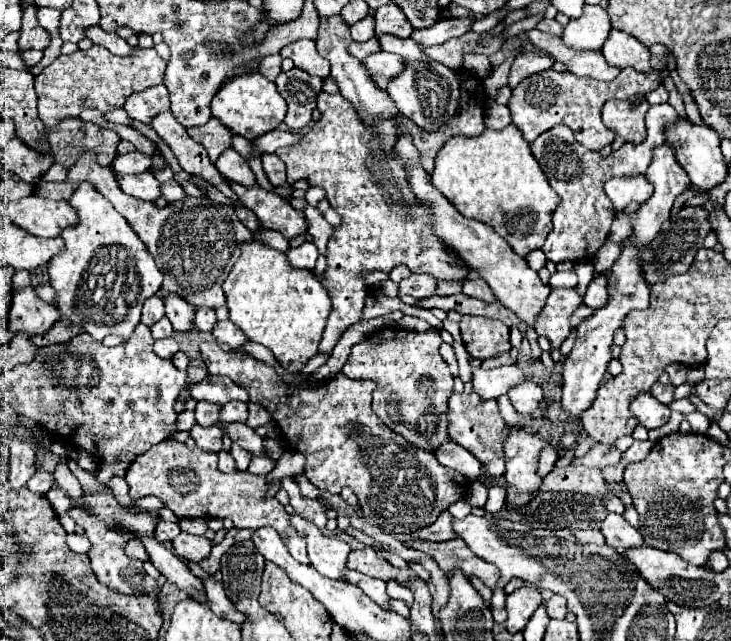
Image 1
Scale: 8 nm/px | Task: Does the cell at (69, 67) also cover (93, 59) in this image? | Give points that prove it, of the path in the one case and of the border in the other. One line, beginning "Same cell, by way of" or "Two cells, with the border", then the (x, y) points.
Same cell, by way of (81, 64)

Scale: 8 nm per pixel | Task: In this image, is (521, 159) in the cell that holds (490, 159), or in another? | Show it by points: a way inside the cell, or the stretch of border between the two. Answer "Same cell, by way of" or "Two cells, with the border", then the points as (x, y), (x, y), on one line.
Same cell, by way of (506, 163)

